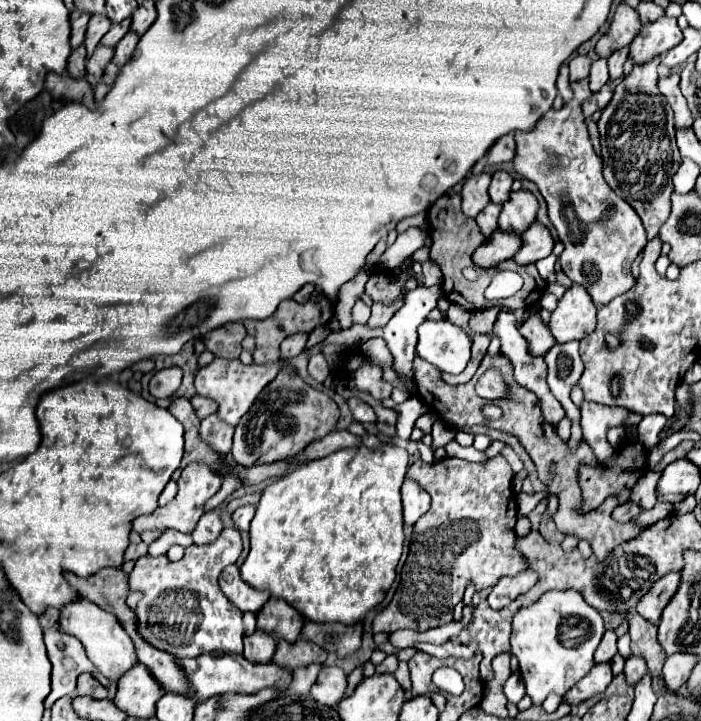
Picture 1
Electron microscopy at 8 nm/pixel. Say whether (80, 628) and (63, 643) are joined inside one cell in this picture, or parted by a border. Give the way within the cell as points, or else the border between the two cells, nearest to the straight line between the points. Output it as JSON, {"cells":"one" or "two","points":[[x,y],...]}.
{"cells":"two","points":[[59,623],[67,634],[72,634],[77,640],[81,641],[89,660],[92,660],[97,670],[107,680],[111,681]]}

